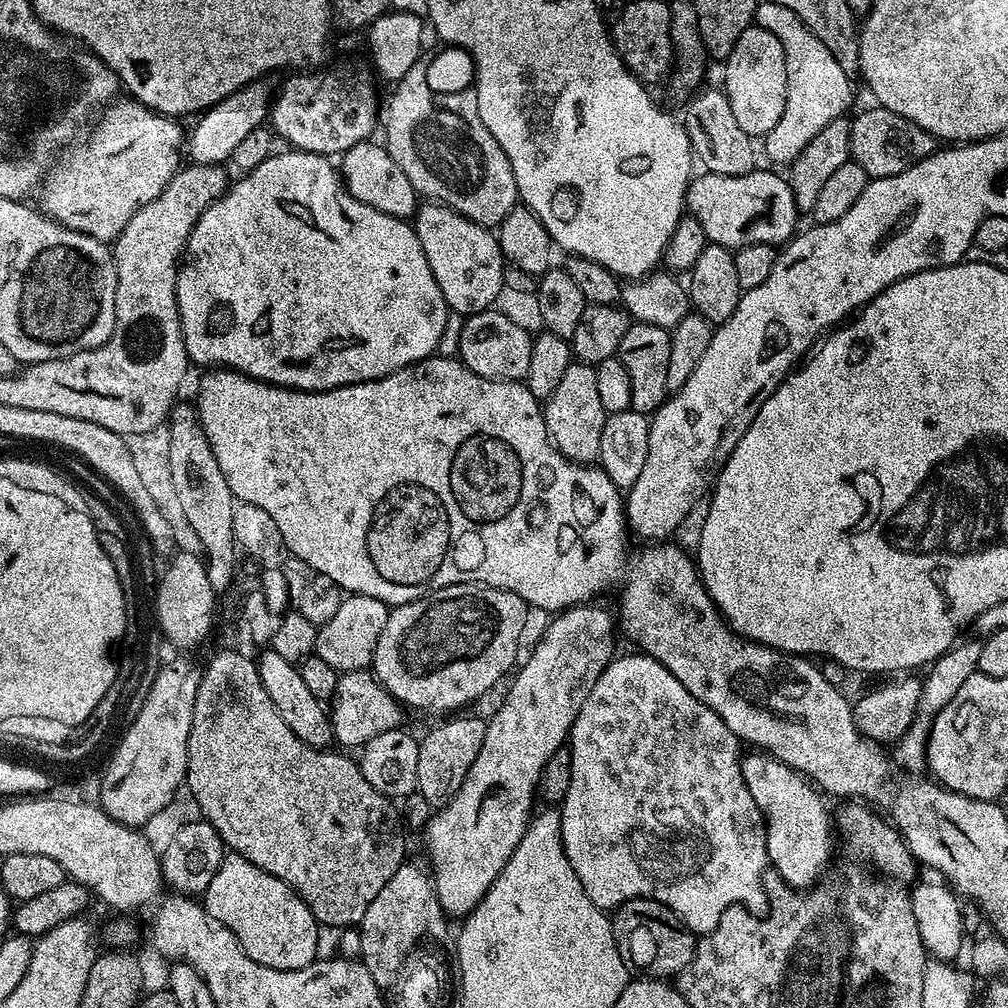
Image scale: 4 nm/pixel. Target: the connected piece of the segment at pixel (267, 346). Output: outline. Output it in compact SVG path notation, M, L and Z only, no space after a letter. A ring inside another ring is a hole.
M277 151L268 156L262 166L254 166L254 170L236 178L240 180L233 179L228 189L201 214L190 230L176 270L176 305L180 315L182 342L186 346L189 361L193 365L201 364L204 370L217 366L231 368L233 372L264 380L267 384L279 384L281 388L324 392L328 388L380 380L400 368L409 368L420 360L427 360L439 349L436 347L448 328L450 309L434 278L434 270L430 270L430 262L426 262L426 250L422 250L422 242L418 242L415 227L408 220L382 214L382 210L374 210L374 206L358 202L358 198L348 193L329 157L313 152L287 151Z

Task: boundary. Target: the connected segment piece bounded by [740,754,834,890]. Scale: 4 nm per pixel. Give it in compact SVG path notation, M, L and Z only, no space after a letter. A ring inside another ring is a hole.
M767 754L745 755L740 761L742 778L746 778L746 790L750 790L750 798L759 806L764 816L768 833L768 863L777 874L787 882L793 890L807 890L817 883L816 860L820 860L828 852L828 843L834 836L834 816L828 813L823 804L821 793L799 772L786 766L780 760L774 760Z

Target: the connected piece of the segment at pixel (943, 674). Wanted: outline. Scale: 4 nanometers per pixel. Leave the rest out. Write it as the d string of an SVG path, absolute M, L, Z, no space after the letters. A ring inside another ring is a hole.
M961 639L953 644L948 651L943 652L939 658L932 661L927 669L928 677L926 675L923 677L922 694L916 707L916 715L894 748L896 751L896 756L894 752L895 763L899 767L901 764L902 767L909 768L912 771L909 773L919 773L916 771L920 767L921 769L925 767L928 758L928 734L932 730L932 719L939 714L942 706L946 706L946 702L950 702L950 698L954 698L954 694L958 694L958 686L964 685L966 678L970 678L978 671L978 654L982 654L982 646L979 639L971 639Z

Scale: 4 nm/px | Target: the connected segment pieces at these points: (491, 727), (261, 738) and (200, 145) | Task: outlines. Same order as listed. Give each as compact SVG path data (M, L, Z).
M596 602L578 604L575 608L565 608L563 612L555 613L549 619L552 621L545 626L536 649L511 677L512 685L500 709L487 721L481 749L462 786L458 787L449 803L441 807L422 828L424 844L432 858L430 872L434 877L437 898L449 917L463 918L470 915L478 902L482 902L490 886L494 886L506 862L510 862L510 854L514 854L522 842L522 834L529 828L534 815L532 799L535 801L538 796L542 766L550 762L550 754L554 754L554 750L565 747L574 726L574 718L578 718L578 710L582 710L582 702L586 702L586 694L594 690L594 682L598 682L604 667L614 659L612 631L617 631L618 624L613 613L611 616L598 605Z
M228 648L225 652L220 652L208 665L204 672L199 673L196 685L196 697L194 698L194 722L190 726L190 742L188 743L188 774L186 777L186 788L192 791L192 796L196 799L196 804L200 807L199 815L218 832L224 843L225 849L229 853L246 858L254 866L266 870L266 874L274 874L286 886L290 886L306 902L308 909L314 914L316 923L321 926L336 928L335 930L348 930L353 926L358 926L366 910L370 907L370 902L381 893L382 888L395 872L405 863L404 856L404 830L401 813L398 811L389 797L383 796L362 774L359 763L352 760L351 755L343 751L325 750L323 748L311 748L286 722L282 722L282 717L278 710L274 710L274 702L270 702L270 697L266 694L266 686L262 686L262 680L258 678L256 670L256 660L253 657L243 656L240 652Z
M253 82L236 92L231 92L225 100L219 100L213 108L199 113L196 125L186 136L186 156L194 164L223 165L231 161L234 149L250 134L250 130L261 127L270 114L270 91L264 82Z

